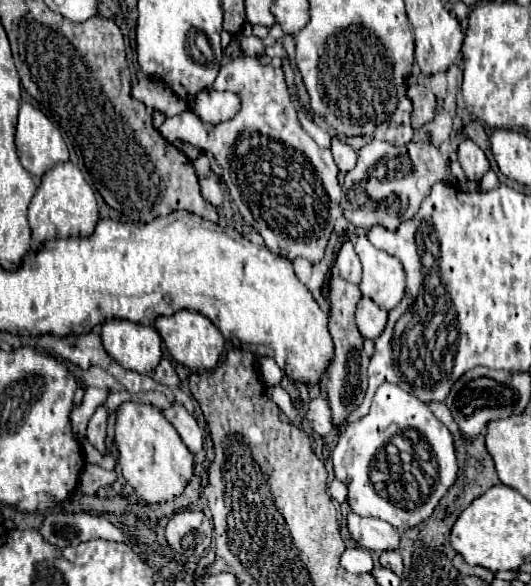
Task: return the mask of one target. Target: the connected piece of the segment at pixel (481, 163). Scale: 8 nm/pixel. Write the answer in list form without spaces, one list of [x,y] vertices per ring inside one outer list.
[[[464,139],[458,145],[458,161],[470,181],[480,181],[484,173],[490,169],[490,163],[484,151],[472,139]]]

